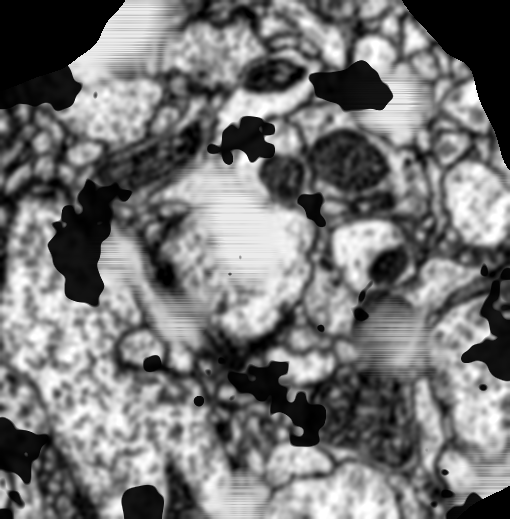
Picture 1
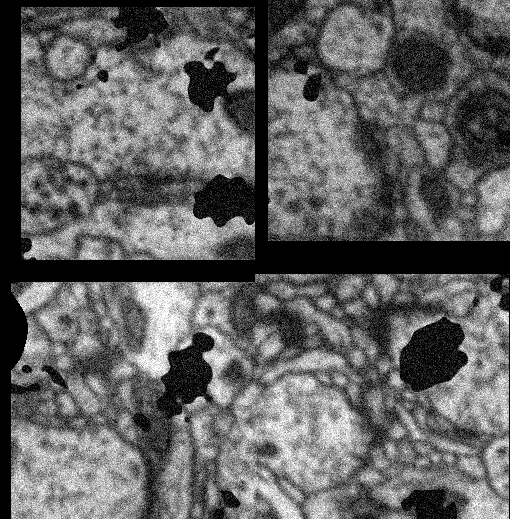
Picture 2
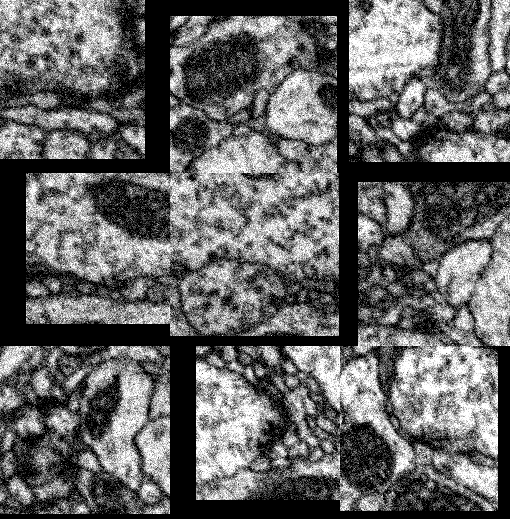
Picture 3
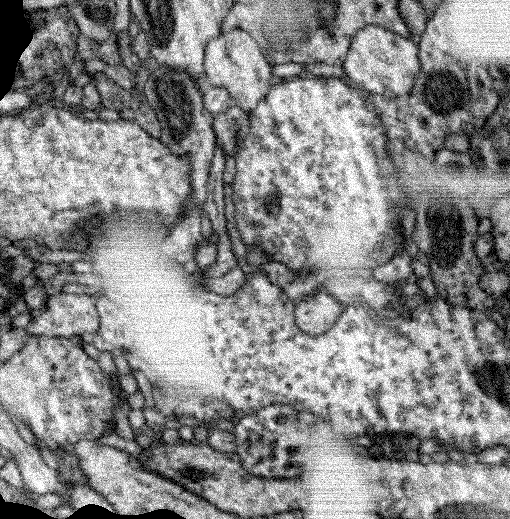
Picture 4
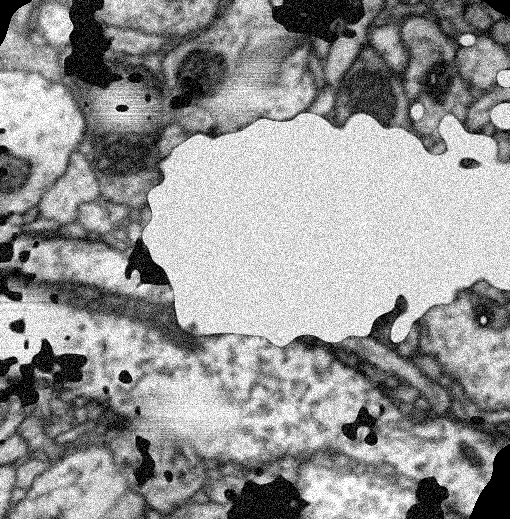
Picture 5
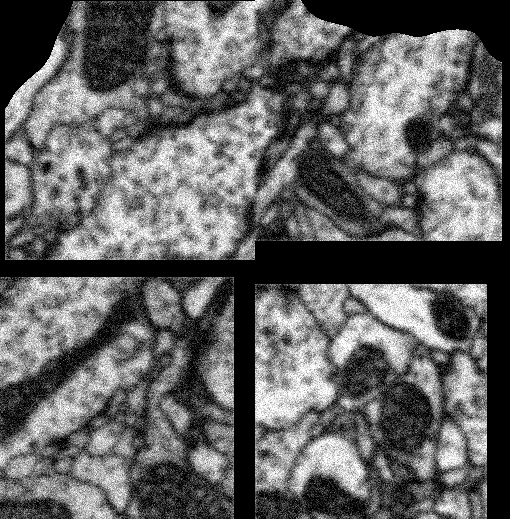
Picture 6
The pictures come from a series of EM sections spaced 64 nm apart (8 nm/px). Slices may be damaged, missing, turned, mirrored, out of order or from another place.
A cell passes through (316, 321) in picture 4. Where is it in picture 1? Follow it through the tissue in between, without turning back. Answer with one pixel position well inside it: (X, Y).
(143, 347)

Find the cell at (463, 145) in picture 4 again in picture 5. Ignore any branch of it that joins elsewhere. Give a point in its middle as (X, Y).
(190, 118)

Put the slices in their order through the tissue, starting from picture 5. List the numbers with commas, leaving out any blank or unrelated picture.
5, 6, 1, 3, 2, 4

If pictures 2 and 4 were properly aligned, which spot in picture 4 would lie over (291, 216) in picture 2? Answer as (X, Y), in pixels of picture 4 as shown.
(299, 230)

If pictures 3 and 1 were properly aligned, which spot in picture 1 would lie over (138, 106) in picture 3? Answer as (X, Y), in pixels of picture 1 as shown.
(215, 388)

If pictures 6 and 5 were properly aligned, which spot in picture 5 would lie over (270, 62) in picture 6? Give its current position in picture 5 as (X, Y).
(386, 442)

